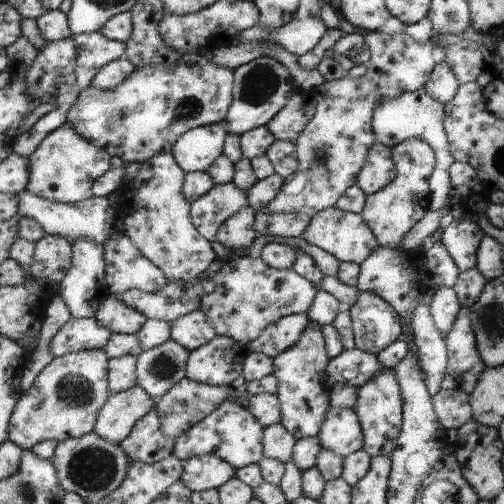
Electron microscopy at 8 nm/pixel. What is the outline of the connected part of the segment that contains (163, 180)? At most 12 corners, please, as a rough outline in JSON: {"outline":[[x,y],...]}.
{"outline":[[173,152],[142,163],[124,225],[170,281],[218,256]]}

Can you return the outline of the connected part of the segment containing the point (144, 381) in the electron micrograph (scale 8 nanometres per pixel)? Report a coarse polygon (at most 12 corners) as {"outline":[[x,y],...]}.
{"outline":[[177,340],[139,356],[138,385],[162,399],[189,376],[192,351]]}

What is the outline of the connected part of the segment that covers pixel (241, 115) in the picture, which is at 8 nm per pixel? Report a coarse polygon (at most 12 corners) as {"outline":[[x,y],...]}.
{"outline":[[273,57],[234,69],[226,126],[238,136],[268,124],[297,86]]}

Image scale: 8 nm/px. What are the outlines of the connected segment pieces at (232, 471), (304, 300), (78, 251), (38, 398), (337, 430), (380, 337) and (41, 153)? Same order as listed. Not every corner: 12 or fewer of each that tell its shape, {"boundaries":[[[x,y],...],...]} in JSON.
{"boundaries":[[[216,455],[184,460],[182,480],[193,491],[220,489],[236,476]],[[260,257],[232,258],[201,308],[247,345],[304,314],[318,288]],[[73,244],[62,298],[75,318],[97,316],[113,295],[105,244]],[[105,349],[56,357],[18,403],[24,450],[96,431]],[[331,407],[317,437],[350,456],[364,447],[361,419]],[[358,290],[349,311],[355,348],[377,355],[404,333],[400,316]],[[74,124],[30,157],[30,192],[80,205],[112,155]]]}

